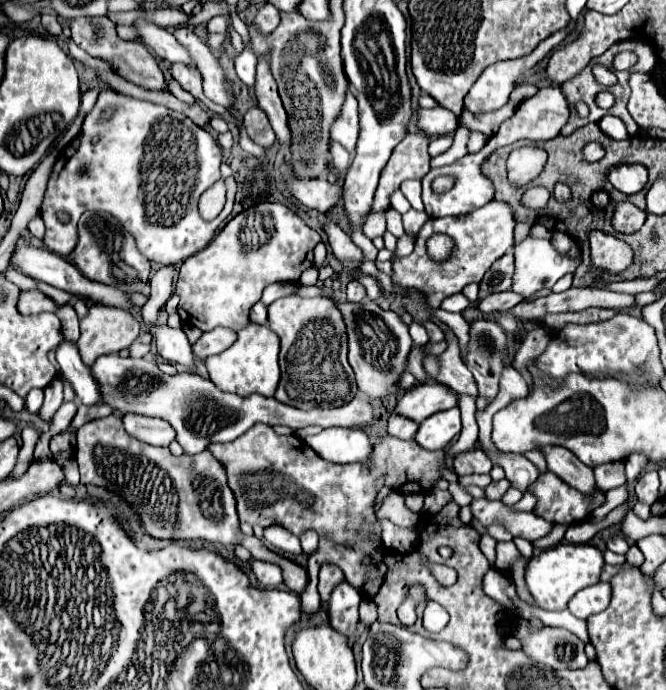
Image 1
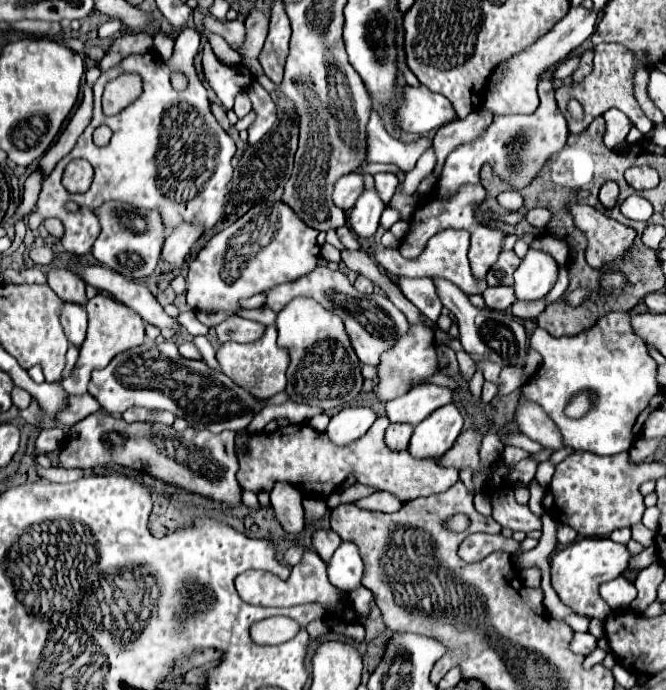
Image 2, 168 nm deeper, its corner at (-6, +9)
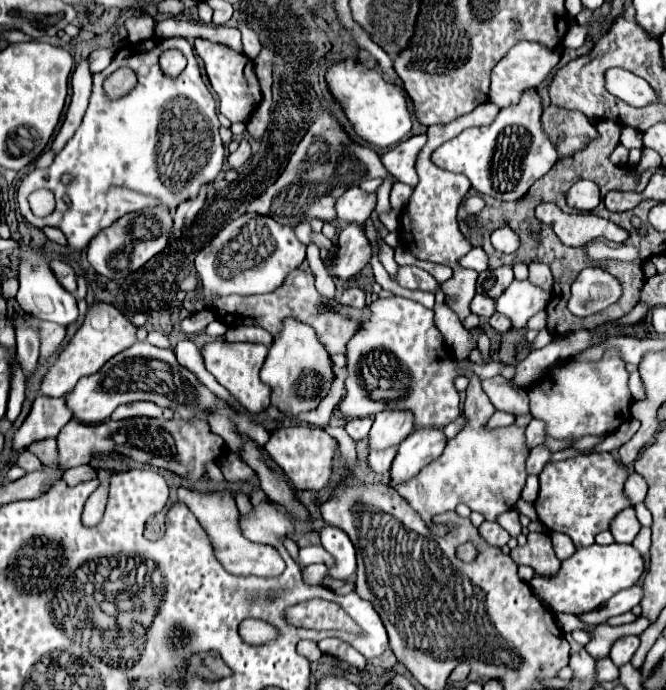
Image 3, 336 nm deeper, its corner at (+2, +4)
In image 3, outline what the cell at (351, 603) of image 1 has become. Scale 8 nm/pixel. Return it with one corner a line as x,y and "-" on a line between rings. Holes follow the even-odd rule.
331,525
321,529
321,545
333,555
335,565
329,569
329,577
339,581
349,581
355,573
355,547
349,537

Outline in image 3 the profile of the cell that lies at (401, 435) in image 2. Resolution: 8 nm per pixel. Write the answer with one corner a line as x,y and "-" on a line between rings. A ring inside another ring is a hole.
389,447
389,449
383,449
383,451
371,451
369,453
369,467
383,475
385,471
391,469
391,461
395,459
395,453
397,453
397,447

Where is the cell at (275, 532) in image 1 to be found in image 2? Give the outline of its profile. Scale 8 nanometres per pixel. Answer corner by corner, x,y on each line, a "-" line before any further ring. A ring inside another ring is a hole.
275,482
271,488
271,504
281,526
289,534
299,534
303,530
303,492
295,484

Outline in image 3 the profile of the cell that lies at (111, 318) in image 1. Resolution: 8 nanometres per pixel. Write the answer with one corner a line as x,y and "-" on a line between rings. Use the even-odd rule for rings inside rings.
99,301
93,303
85,315
81,329
73,335
69,345
59,355
57,363
45,375
45,379
41,383
41,391
49,397
65,397
69,391
73,391
75,383
81,377
95,374
95,371
99,371
103,367
103,363
107,363
113,355
117,355
117,353
125,351
129,345
133,345
137,341
135,329
137,327
133,327
133,323
129,323
129,319
125,319
123,313
119,313
113,305
99,303

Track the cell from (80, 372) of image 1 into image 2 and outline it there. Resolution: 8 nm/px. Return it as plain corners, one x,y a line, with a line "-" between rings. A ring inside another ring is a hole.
63,302
59,320
63,324
63,330
65,330
65,336
69,338
69,342
75,344
75,346
81,346
83,340
85,340
85,332
87,332
87,312
85,312
85,308
81,304

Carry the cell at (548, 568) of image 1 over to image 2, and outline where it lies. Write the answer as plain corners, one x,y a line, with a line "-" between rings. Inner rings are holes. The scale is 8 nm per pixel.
579,538
577,542
555,552
551,560
551,586
561,598
561,602
573,608
577,614
597,618
603,622
609,616
611,608
605,604
605,600
601,600
599,586
603,582
609,582
621,576
627,570
629,560
631,560
631,554
627,546
617,544
611,538

